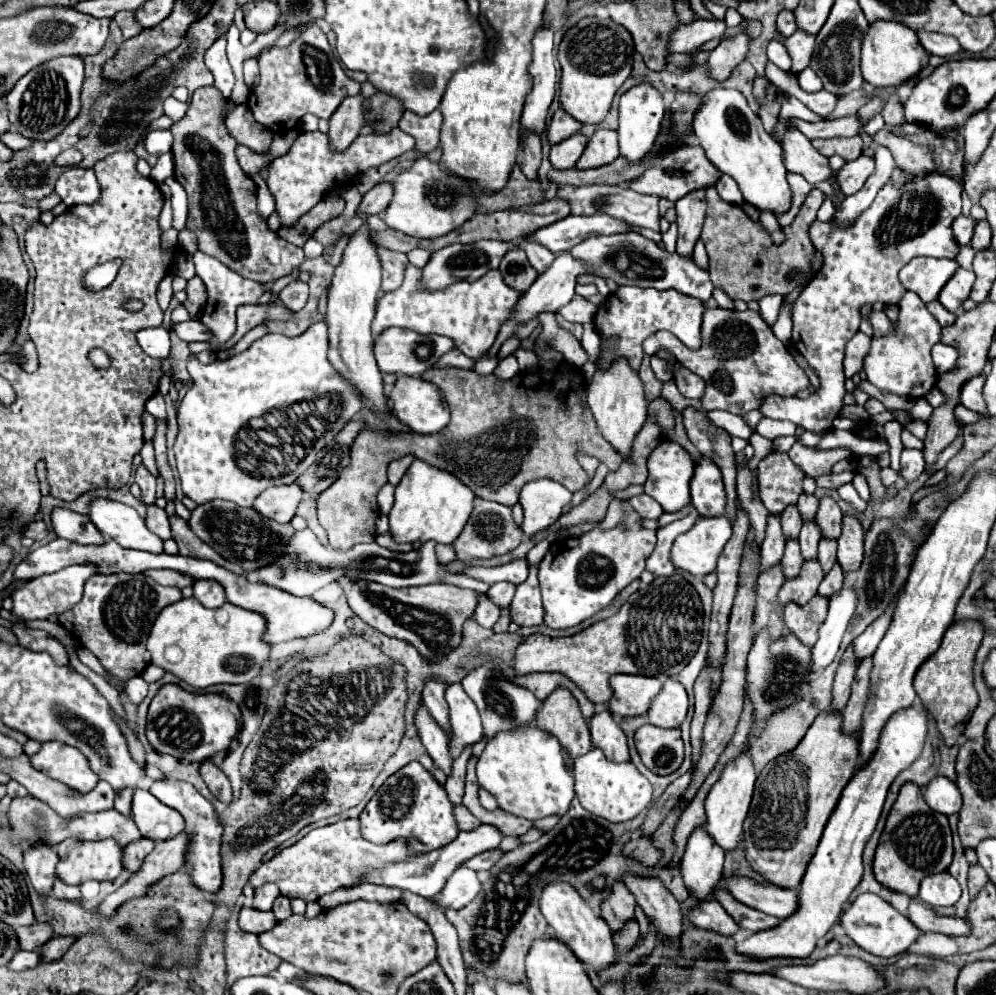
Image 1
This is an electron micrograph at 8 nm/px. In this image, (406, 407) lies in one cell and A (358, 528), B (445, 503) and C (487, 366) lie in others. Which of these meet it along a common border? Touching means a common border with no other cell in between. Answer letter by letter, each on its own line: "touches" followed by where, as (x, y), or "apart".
A: touches (444, 404)
B: apart
C: apart

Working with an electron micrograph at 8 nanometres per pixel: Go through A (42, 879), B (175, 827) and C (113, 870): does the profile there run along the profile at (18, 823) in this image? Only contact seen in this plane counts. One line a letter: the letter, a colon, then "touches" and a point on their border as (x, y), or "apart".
A: touches (38, 843)
B: touches (136, 826)
C: touches (91, 840)

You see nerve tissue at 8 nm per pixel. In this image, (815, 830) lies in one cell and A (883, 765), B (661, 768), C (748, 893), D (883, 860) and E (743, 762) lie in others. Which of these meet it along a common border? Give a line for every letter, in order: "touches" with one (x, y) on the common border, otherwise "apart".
A: touches (824, 829)
B: apart
C: touches (779, 887)
D: apart
E: touches (749, 808)

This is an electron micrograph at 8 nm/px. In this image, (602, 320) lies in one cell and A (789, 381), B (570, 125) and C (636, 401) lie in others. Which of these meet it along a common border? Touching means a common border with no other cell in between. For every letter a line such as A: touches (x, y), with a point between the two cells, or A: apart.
A: touches (677, 337)
B: apart
C: touches (616, 359)

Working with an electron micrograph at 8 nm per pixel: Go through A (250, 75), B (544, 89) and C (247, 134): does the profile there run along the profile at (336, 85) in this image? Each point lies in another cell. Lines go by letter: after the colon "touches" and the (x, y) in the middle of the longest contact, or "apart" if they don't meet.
A: touches (258, 74)
B: apart
C: touches (258, 121)

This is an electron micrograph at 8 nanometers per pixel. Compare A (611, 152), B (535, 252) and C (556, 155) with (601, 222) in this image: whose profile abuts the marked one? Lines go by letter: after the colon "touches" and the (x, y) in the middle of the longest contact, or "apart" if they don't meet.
A: apart
B: touches (542, 245)
C: apart

